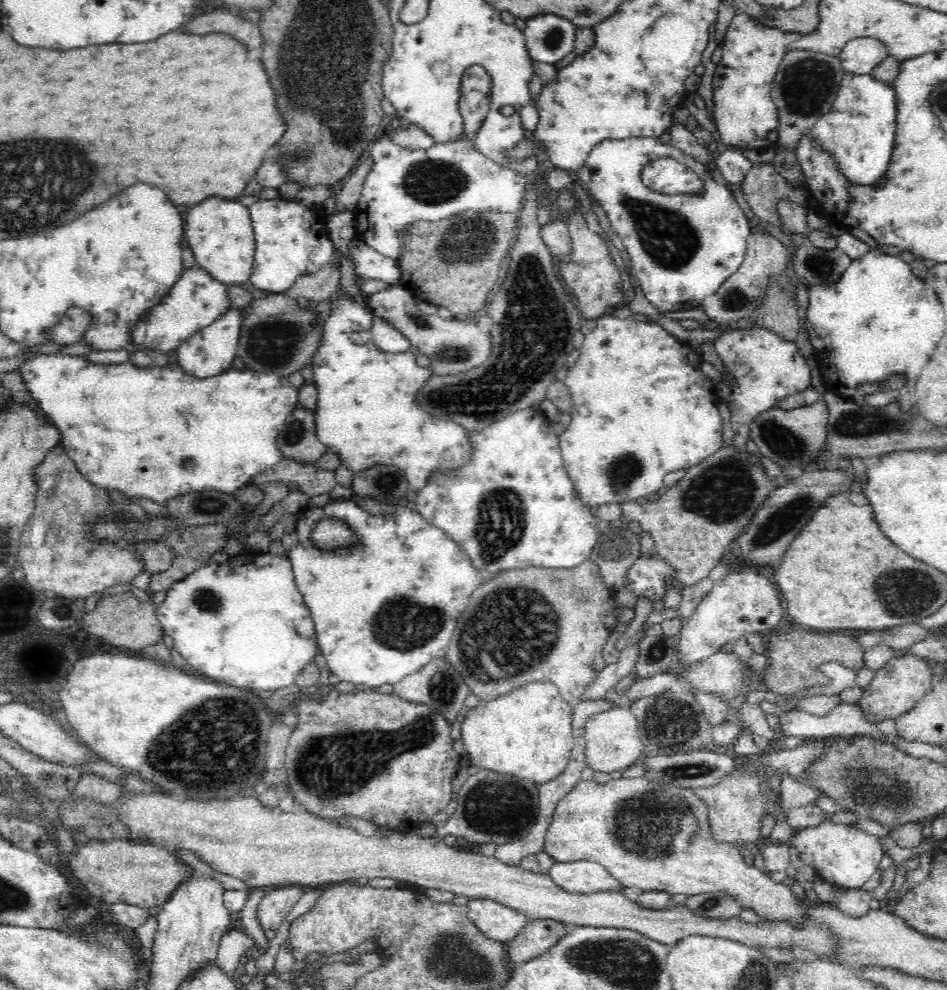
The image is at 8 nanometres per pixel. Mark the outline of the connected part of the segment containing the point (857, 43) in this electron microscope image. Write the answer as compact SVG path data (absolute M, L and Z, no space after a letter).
M860 37L849 40L839 57L844 72L865 75L870 74L878 62L888 58L888 49L880 39Z

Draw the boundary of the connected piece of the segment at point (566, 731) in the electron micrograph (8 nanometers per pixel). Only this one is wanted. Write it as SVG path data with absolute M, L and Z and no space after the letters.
M530 683L496 700L481 701L478 707L472 708L461 723L462 741L470 755L473 770L486 769L500 774L512 774L541 785L556 778L569 763L574 745L572 718L573 707L561 698L561 693L554 684Z

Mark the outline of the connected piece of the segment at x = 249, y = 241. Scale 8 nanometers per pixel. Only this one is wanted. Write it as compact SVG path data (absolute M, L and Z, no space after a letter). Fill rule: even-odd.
M206 198L186 216L186 240L196 256L196 263L226 286L250 280L255 258L255 236L248 206L230 200Z

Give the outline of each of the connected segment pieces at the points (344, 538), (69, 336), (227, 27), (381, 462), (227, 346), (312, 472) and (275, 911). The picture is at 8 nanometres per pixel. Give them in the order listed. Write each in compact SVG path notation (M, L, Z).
M324 519L314 526L314 530L310 534L310 541L316 547L334 553L338 549L353 547L357 543L357 536L344 521Z
M72 307L62 321L49 331L48 337L56 344L71 345L82 342L93 324L92 315L83 308Z
M222 6L211 10L210 14L204 14L204 16L196 18L188 26L188 32L194 32L194 34L224 32L224 34L234 36L242 44L246 44L250 52L254 50L254 52L258 52L258 56L262 54L263 40L259 24L254 24L254 22L244 19L238 12Z
M360 289L360 296L353 298L338 290L328 298L331 302L329 318L323 321L324 334L312 357L313 383L318 389L318 406L314 411L316 435L328 451L338 453L342 463L352 472L360 472L372 466L396 466L404 471L409 489L418 492L426 486L432 472L450 472L468 464L472 446L468 444L466 430L451 420L438 420L426 414L414 404L414 395L430 380L432 371L416 363L415 351L386 353L370 340L360 345L350 341L353 332L371 331L373 312L369 306L370 294Z
M243 308L228 309L228 312L223 313L216 322L192 335L180 348L176 348L178 366L182 367L186 374L198 378L213 377L229 369L237 356L238 338L244 320Z
M284 457L271 470L253 476L251 482L258 486L264 483L283 482L310 497L329 493L337 484L334 471L319 470L315 464L303 464Z
M298 885L268 889L257 908L257 919L263 930L269 935L280 930L284 918L302 895Z

